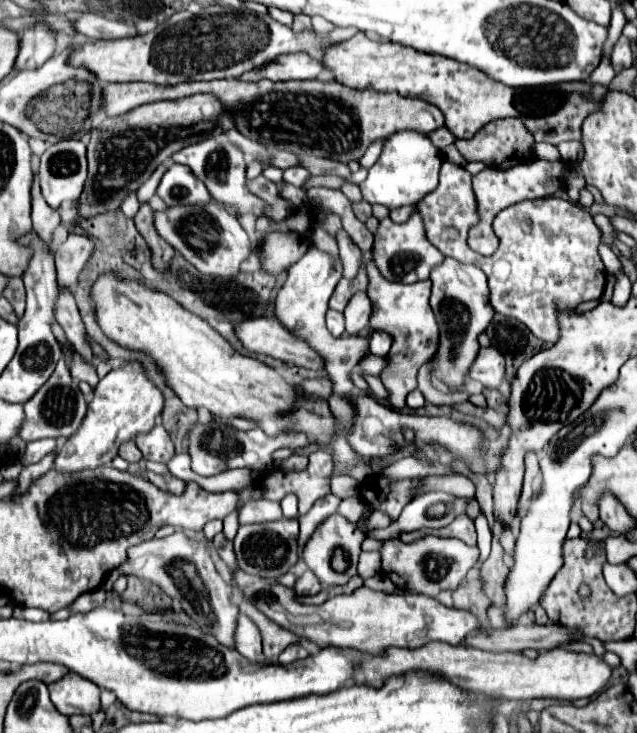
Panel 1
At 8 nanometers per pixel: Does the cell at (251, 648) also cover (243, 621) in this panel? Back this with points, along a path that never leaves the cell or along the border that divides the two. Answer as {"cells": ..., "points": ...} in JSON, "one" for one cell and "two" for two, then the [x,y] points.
{"cells":"one","points":[[247,635]]}

